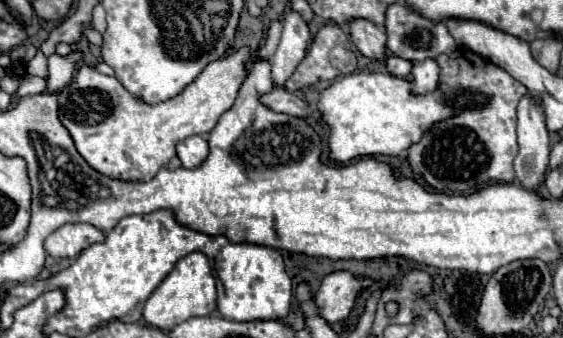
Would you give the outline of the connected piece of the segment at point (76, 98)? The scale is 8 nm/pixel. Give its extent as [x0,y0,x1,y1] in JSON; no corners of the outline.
[58,48,250,182]

